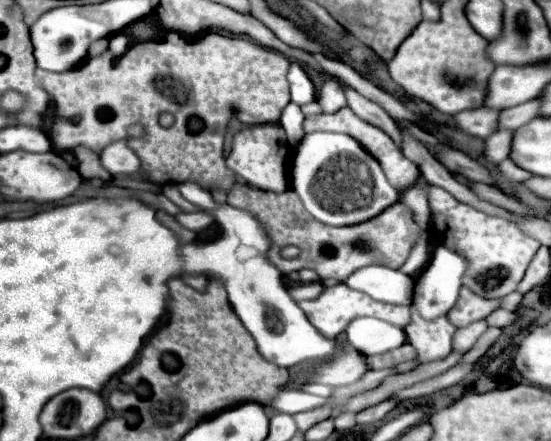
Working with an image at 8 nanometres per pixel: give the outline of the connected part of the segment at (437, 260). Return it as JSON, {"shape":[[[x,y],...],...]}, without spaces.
{"shape":[[[438,245],[436,251],[434,251],[434,255],[430,257],[428,265],[426,265],[426,267],[416,275],[416,279],[414,279],[412,307],[418,309],[418,313],[420,313],[424,319],[428,319],[428,321],[446,315],[446,313],[452,309],[452,305],[456,303],[456,299],[458,299],[460,279],[462,279],[462,275],[464,275],[464,267],[466,267],[464,257],[456,255],[456,253],[454,253],[452,249],[448,249],[448,247]]]}

